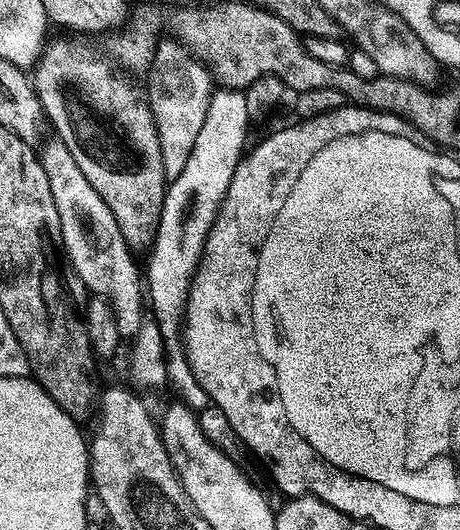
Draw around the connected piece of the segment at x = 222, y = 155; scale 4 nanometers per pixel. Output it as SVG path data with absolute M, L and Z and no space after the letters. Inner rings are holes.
M213 90L210 109L206 109L206 121L202 121L202 130L194 141L194 153L190 153L182 173L167 184L160 223L150 243L152 256L148 259L148 271L146 267L146 299L150 304L150 315L162 333L168 378L173 384L176 382L183 402L197 413L209 406L210 400L188 364L188 350L182 334L184 311L188 307L192 278L204 255L206 237L224 203L226 189L230 189L230 177L234 177L234 169L238 169L246 154L244 142L248 139L248 118L250 112L243 90Z

